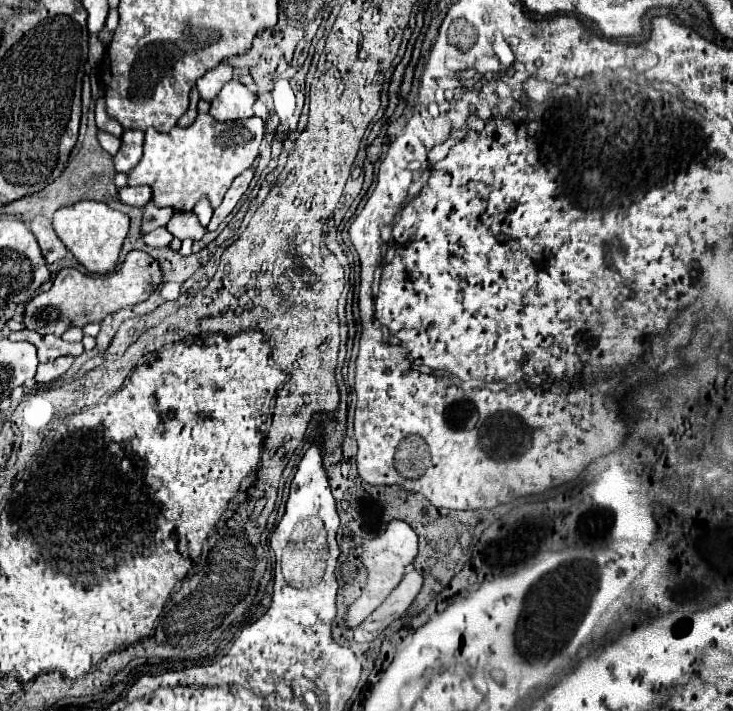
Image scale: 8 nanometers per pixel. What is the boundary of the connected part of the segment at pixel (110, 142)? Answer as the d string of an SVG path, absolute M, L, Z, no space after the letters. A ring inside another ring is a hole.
M99 131L99 143L101 147L109 153L109 155L115 155L119 151L119 145L121 145L121 139L113 137L111 133L105 133L105 131Z

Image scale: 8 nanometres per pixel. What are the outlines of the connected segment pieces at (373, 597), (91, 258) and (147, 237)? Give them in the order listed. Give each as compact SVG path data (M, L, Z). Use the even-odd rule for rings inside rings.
M391 521L387 525L387 531L379 539L373 539L373 541L365 543L363 549L365 549L363 551L363 565L367 567L369 577L367 577L367 585L365 585L363 595L349 607L349 613L345 617L347 627L357 627L399 585L399 581L401 581L401 577L405 573L405 567L409 563L413 563L413 559L417 555L417 533L405 521Z
M79 201L75 205L61 207L53 215L53 229L57 237L61 237L63 245L75 255L81 265L87 267L89 273L105 275L111 273L119 261L121 245L129 231L129 217L99 201Z
M157 227L157 229L149 231L149 233L145 233L143 241L147 245L151 245L151 247L165 247L165 245L169 245L173 241L173 235L167 231L167 227Z

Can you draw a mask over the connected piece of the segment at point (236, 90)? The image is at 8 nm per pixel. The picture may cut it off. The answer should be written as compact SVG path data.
M231 79L223 85L219 95L211 101L211 115L217 121L237 121L247 119L253 115L253 103L255 93L249 91L243 83L237 79Z

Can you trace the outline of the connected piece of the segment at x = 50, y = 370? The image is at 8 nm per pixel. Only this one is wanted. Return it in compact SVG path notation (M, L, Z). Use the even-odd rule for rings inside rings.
M59 357L55 361L49 361L49 363L43 363L37 367L37 373L35 373L35 381L37 383L49 383L57 377L61 377L73 363L73 357Z

